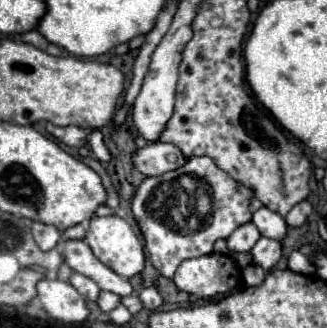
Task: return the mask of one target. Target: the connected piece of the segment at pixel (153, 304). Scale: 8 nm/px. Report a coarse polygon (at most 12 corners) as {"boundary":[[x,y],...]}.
{"boundary":[[156,287],[140,293],[140,301],[148,311],[156,311],[162,305],[162,297]]}

